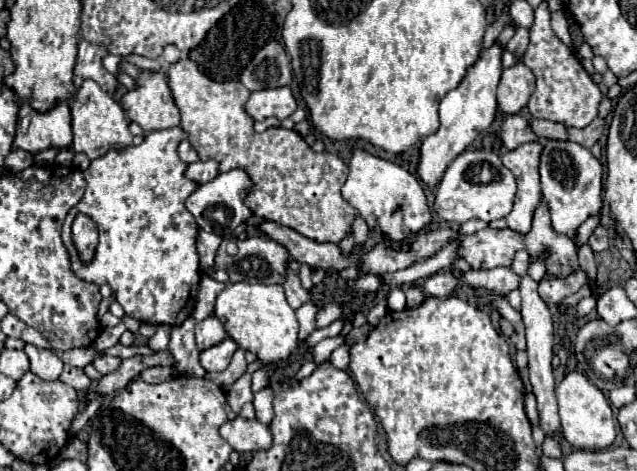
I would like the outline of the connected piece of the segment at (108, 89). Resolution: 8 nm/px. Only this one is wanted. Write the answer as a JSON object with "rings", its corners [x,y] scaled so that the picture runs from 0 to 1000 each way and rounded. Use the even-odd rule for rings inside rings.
{"rings":[[[133,83],[124,87],[124,117],[118,138],[118,176],[124,180],[133,168],[146,168],[165,197],[177,202],[187,185],[187,172],[181,159],[174,159],[162,142],[162,121],[168,121],[171,108],[165,96],[149,96]]]}

